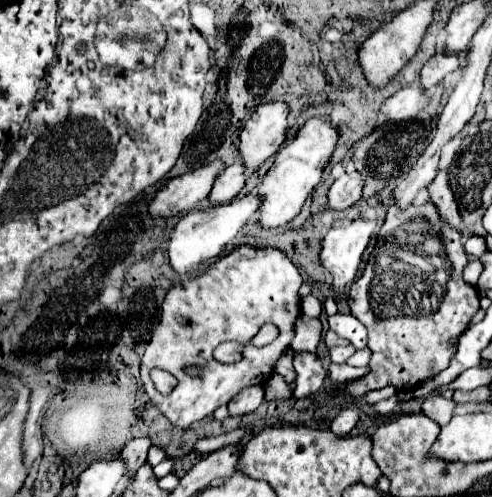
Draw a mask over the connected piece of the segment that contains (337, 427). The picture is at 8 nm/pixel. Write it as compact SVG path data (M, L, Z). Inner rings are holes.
M351 409L341 411L341 413L333 419L333 423L331 423L331 431L333 431L337 437L343 437L343 435L347 435L347 433L355 427L357 419L359 419L359 413L357 413L357 411L351 411Z

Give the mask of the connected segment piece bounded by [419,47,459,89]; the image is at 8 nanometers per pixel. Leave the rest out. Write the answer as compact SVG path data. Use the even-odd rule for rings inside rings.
M441 47L441 49L425 63L425 67L421 69L421 79L419 79L419 83L421 83L425 89L431 89L431 87L435 87L437 83L441 83L445 75L453 73L457 67L459 67L459 55L457 55L457 53L447 55L445 47Z

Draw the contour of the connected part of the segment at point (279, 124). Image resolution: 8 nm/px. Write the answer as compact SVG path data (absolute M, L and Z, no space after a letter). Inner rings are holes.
M283 101L263 103L255 107L251 119L241 131L239 145L239 153L249 171L261 167L263 161L275 155L283 145L287 139L285 133L289 129L289 111L289 105Z

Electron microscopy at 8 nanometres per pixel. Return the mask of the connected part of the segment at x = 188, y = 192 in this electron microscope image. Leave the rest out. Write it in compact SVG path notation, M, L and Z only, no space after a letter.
M213 159L189 173L171 179L151 201L149 213L167 219L181 211L193 209L199 201L209 197L221 169L225 169L225 163L221 159Z

